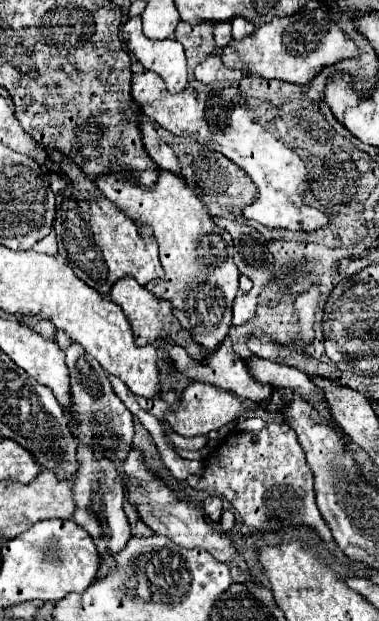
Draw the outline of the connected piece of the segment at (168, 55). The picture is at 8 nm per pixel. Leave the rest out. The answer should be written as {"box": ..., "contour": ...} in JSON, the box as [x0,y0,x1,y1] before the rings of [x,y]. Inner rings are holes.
{"box":[122,19,188,93],"contour":[[[128,19],[122,27],[124,41],[144,69],[158,73],[170,93],[182,93],[188,85],[182,45],[174,39],[152,41],[142,33],[140,19]]]}

